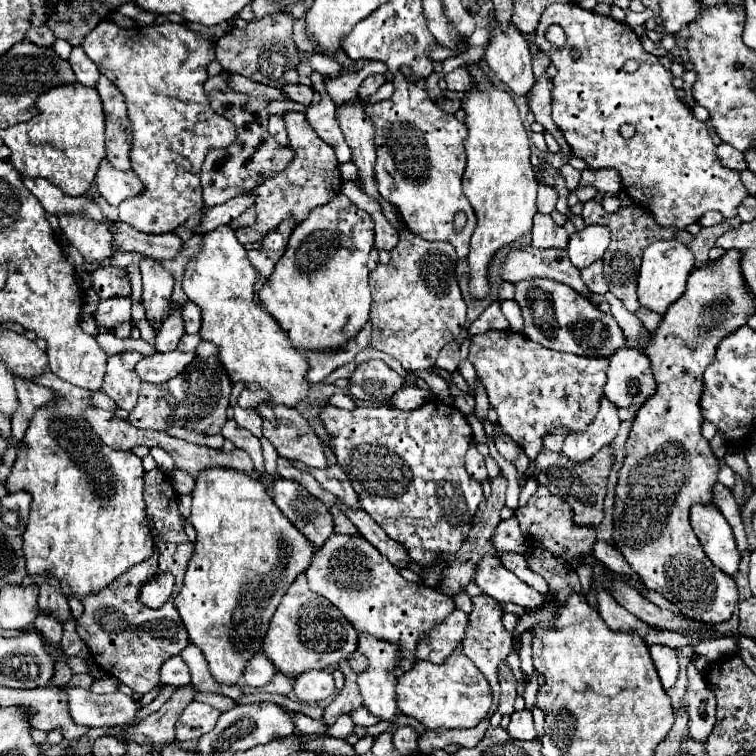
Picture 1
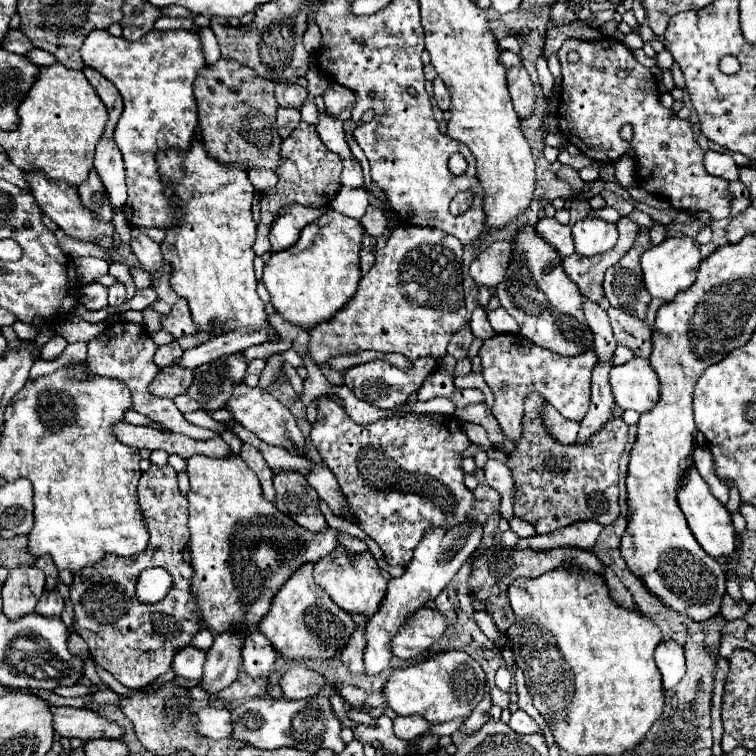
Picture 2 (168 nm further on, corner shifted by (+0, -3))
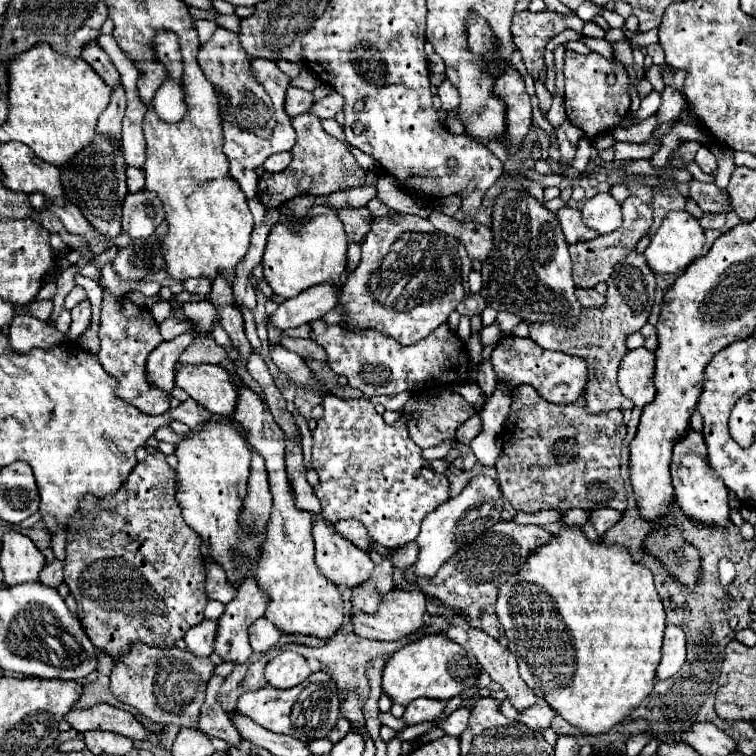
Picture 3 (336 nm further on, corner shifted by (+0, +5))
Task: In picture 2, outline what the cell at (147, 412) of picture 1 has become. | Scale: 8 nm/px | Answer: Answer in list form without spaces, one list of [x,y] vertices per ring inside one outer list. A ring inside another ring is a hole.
[[[160,372],[148,386],[148,392],[160,398],[176,398],[178,394],[186,392],[190,382],[192,372]]]

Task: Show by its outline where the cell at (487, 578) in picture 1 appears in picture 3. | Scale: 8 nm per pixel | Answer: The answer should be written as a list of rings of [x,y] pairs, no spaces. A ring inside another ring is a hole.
[[[564,526],[558,530],[558,534],[554,534],[550,538],[550,542],[546,542],[544,546],[538,546],[526,560],[524,568],[520,572],[516,572],[508,582],[504,582],[498,590],[498,600],[496,600],[496,616],[506,632],[508,638],[508,648],[510,652],[516,654],[518,658],[518,668],[520,668],[520,676],[522,680],[544,700],[548,700],[548,704],[552,704],[552,708],[556,708],[556,712],[568,720],[572,726],[580,728],[586,734],[600,734],[600,732],[608,732],[614,724],[622,722],[632,708],[636,708],[654,688],[654,678],[656,678],[656,668],[660,664],[662,658],[662,638],[664,638],[664,626],[666,626],[666,614],[664,614],[664,606],[660,602],[660,596],[654,588],[654,578],[652,572],[634,562],[632,554],[626,546],[620,544],[604,544],[602,540],[598,542],[590,542],[584,534],[584,530],[580,526]]]

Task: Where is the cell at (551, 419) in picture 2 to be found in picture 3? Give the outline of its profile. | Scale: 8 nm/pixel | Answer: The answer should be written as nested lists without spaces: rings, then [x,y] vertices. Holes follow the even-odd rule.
[[[636,250],[630,252],[620,264],[616,264],[614,268],[614,274],[610,276],[610,280],[606,282],[608,284],[608,292],[606,292],[606,306],[604,308],[596,308],[596,320],[578,320],[576,324],[570,324],[570,326],[562,326],[562,324],[556,324],[552,326],[552,322],[542,322],[542,324],[530,324],[530,338],[546,348],[546,350],[560,350],[568,356],[578,356],[586,362],[588,366],[588,384],[586,384],[586,400],[588,400],[588,410],[594,414],[594,412],[608,412],[608,410],[632,410],[634,404],[632,400],[628,400],[618,384],[616,384],[616,374],[618,374],[618,366],[620,366],[620,360],[624,358],[624,354],[628,352],[626,348],[626,338],[628,334],[640,330],[648,316],[650,316],[650,310],[652,310],[652,304],[654,304],[654,290],[656,290],[656,280],[654,280],[654,272],[652,268],[648,266],[648,262],[644,260],[642,254],[638,254]]]

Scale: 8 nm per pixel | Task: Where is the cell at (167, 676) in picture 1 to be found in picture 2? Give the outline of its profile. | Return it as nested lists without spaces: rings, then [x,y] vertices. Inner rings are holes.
[[[182,648],[172,662],[172,670],[176,678],[184,680],[198,680],[202,676],[202,666],[204,666],[204,652],[196,648]]]

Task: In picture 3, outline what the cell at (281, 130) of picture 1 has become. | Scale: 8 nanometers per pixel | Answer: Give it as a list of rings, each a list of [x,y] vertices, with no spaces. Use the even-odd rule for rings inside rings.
[[[290,86],[288,88],[288,100],[286,100],[286,108],[288,108],[288,116],[298,116],[298,114],[304,114],[310,110],[314,98],[312,98],[312,92],[308,90],[302,90],[302,88],[294,88]]]

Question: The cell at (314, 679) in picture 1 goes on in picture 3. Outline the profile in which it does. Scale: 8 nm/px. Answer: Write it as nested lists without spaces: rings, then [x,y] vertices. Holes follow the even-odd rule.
[[[280,652],[266,664],[264,678],[272,688],[292,688],[310,676],[306,660],[296,652]]]

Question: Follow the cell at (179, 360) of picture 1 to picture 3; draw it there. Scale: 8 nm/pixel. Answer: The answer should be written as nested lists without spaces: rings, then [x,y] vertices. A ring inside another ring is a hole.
[[[318,284],[302,292],[300,296],[294,296],[278,306],[276,314],[268,320],[274,322],[276,328],[288,330],[294,326],[308,324],[312,320],[322,318],[326,312],[336,308],[336,302],[340,298],[340,286],[336,284]]]

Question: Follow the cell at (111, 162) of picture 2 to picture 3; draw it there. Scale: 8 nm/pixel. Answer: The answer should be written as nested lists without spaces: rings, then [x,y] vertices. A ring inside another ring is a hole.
[[[118,84],[114,90],[112,90],[112,96],[110,96],[110,104],[106,106],[106,110],[100,114],[98,118],[98,126],[96,126],[96,132],[100,134],[108,134],[112,138],[120,138],[120,124],[122,124],[122,118],[124,118],[124,110],[126,110],[126,94],[124,94],[124,88],[122,84]]]

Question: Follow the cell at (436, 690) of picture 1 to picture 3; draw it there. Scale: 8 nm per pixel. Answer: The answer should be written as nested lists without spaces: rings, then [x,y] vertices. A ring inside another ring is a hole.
[[[424,634],[416,642],[406,644],[394,652],[382,670],[382,690],[398,704],[410,704],[416,698],[436,698],[450,700],[456,694],[462,694],[464,688],[472,688],[476,682],[478,662],[448,636]]]

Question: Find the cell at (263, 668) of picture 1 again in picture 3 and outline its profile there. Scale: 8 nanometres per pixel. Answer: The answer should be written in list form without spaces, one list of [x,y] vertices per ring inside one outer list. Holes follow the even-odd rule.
[[[258,618],[252,626],[250,626],[250,644],[254,652],[266,652],[272,646],[276,646],[278,638],[282,636],[282,632],[266,618]]]

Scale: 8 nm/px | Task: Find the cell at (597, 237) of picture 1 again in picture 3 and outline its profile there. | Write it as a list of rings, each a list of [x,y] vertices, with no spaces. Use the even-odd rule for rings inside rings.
[[[598,192],[582,206],[584,224],[594,228],[598,234],[608,234],[620,228],[622,210],[610,192]]]

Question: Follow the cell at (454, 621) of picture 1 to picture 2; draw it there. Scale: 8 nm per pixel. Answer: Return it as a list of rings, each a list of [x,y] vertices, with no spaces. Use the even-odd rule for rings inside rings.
[[[420,608],[420,612],[408,620],[408,628],[392,640],[392,652],[404,660],[416,660],[446,634],[446,628],[448,622],[442,612],[436,608]]]

